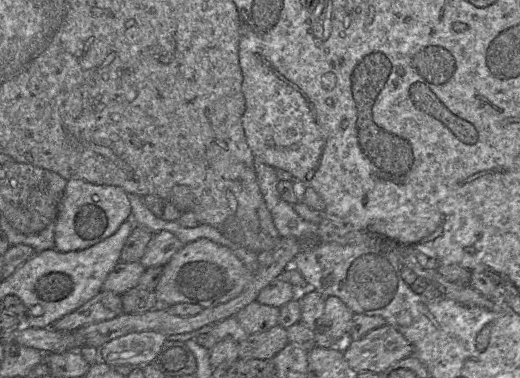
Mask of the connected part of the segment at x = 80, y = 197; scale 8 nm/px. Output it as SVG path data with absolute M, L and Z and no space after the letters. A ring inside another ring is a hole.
M80 179L68 180L55 220L54 249L59 252L69 252L91 247L114 234L123 222L130 220L130 215L131 205L128 194L121 187L95 185Z

